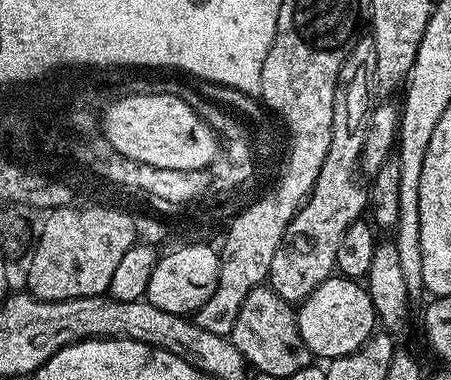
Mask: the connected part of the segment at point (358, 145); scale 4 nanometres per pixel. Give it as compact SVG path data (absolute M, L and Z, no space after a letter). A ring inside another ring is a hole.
M370 34L360 35L357 46L345 58L341 70L337 74L335 83L335 97L333 98L333 134L329 138L329 154L325 154L325 162L321 162L321 174L317 174L317 182L313 186L307 203L291 220L291 225L285 230L281 246L277 254L273 254L273 266L269 277L269 287L281 298L292 302L302 302L307 299L321 282L328 280L336 271L338 247L350 224L360 219L369 208L369 188L365 183L361 161L365 150L367 127L371 124L373 113L377 107L377 100L371 97L371 91L376 91L377 81L377 42Z

